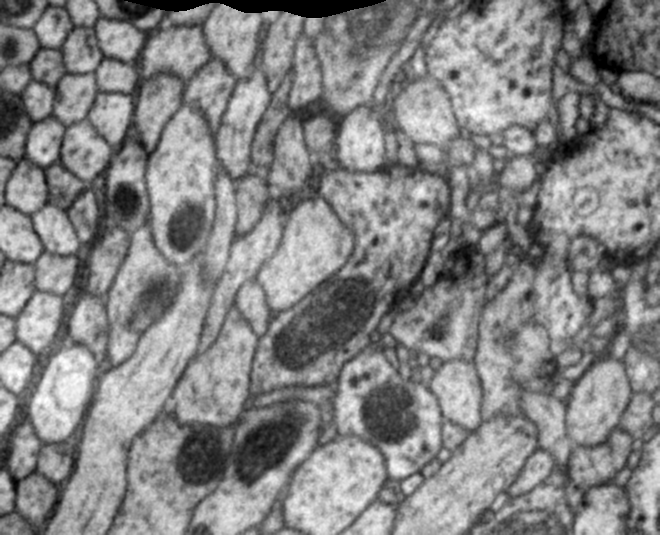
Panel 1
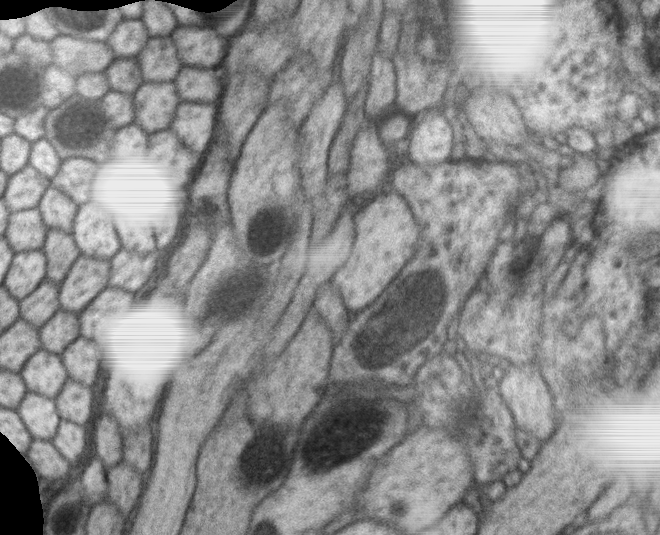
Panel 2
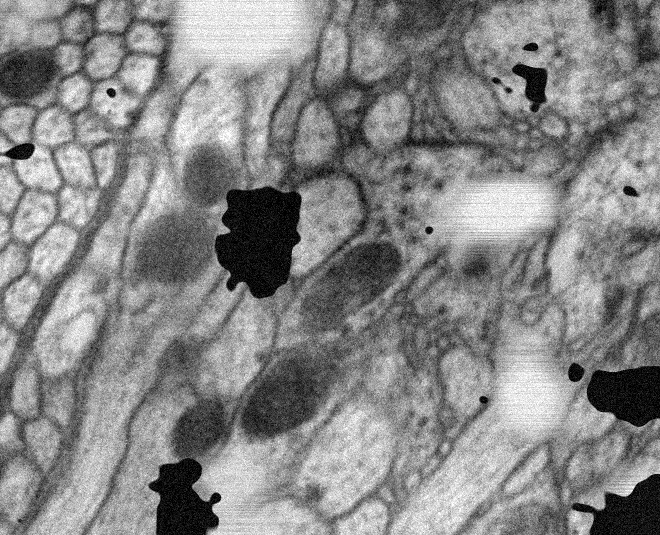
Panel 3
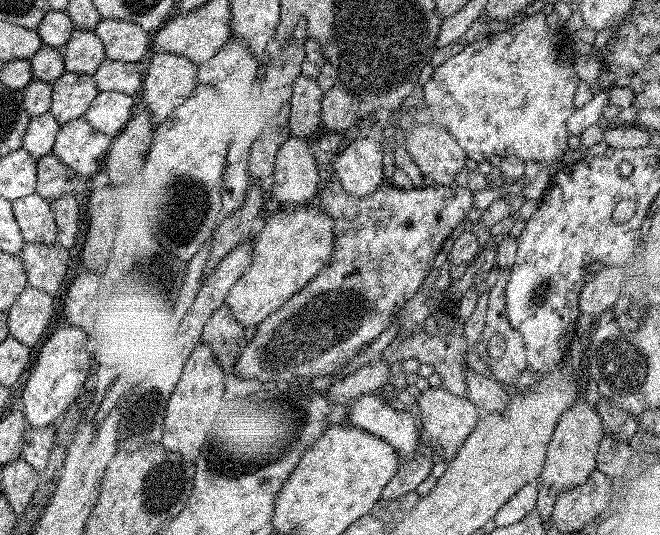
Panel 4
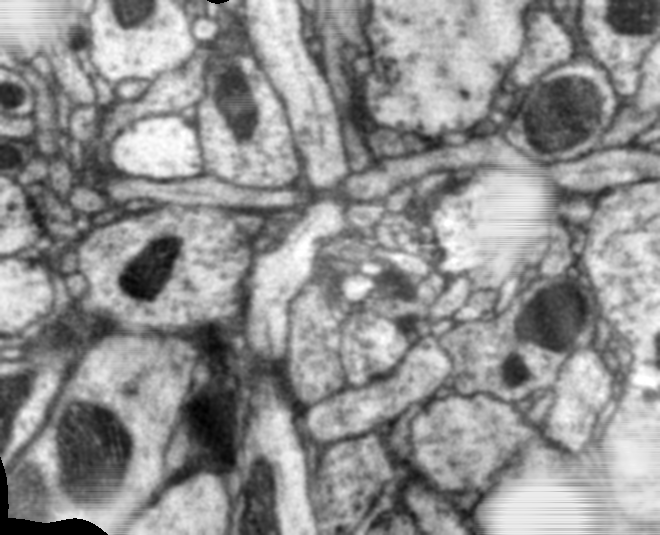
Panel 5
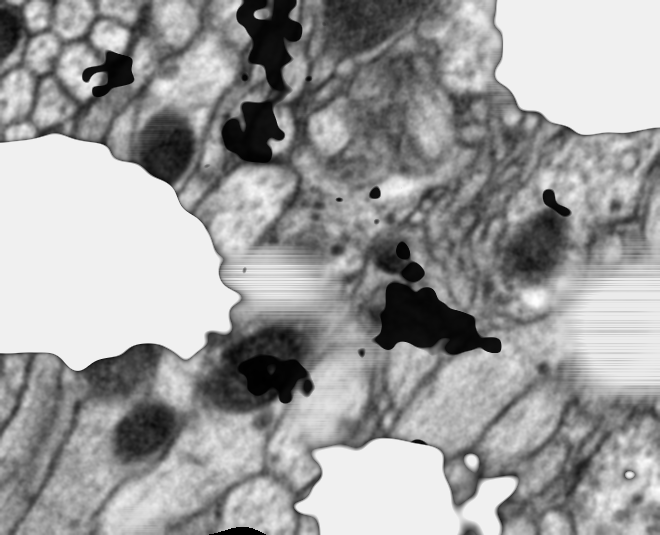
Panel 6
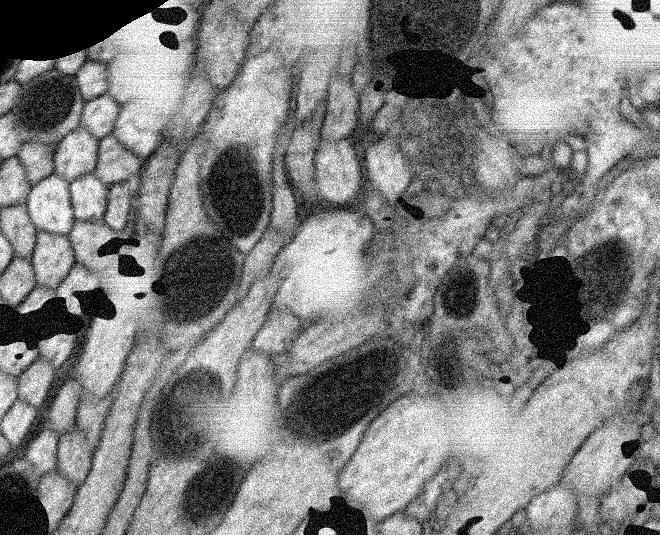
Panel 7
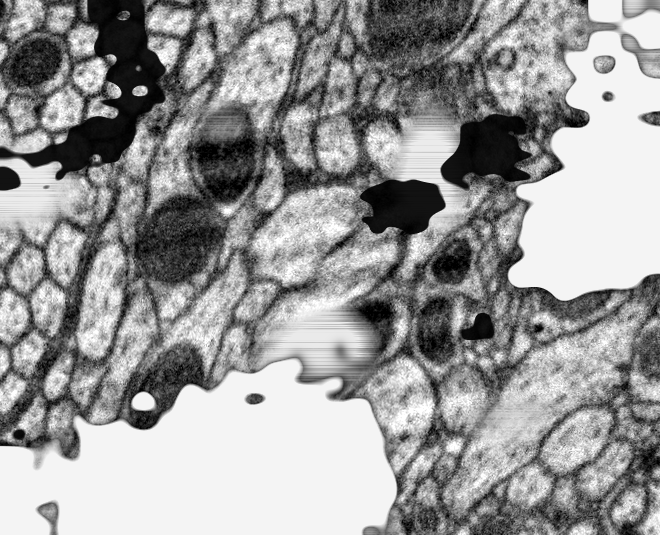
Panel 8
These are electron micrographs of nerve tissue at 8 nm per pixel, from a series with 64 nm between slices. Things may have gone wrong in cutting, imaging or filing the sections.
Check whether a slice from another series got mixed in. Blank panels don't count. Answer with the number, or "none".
5

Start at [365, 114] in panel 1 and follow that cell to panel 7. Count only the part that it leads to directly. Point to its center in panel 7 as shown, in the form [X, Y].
[388, 171]

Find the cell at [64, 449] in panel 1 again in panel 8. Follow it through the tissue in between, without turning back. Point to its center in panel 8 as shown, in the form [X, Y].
[86, 378]

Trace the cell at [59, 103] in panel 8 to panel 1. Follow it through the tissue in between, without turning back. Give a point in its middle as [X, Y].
[27, 190]

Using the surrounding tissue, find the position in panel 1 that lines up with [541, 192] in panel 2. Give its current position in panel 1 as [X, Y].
[476, 200]

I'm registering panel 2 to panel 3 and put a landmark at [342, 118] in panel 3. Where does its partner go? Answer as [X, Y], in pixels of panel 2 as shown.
[391, 146]

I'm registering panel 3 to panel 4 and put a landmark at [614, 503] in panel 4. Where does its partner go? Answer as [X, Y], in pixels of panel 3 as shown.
[630, 461]

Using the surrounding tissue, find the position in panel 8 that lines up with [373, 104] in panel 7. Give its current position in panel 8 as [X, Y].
[372, 81]

